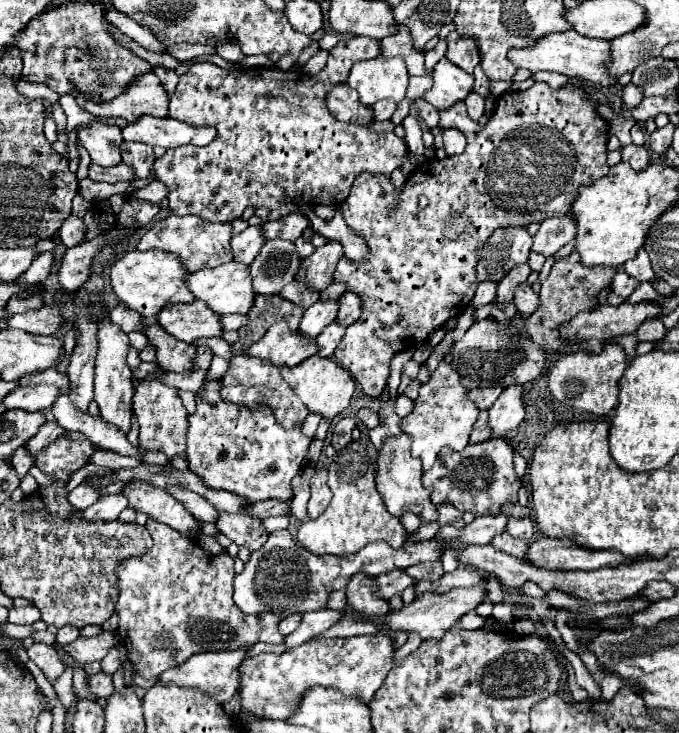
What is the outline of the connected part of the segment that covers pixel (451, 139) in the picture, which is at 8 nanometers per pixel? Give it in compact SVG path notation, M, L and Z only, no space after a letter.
M444 129L442 131L442 137L444 137L444 147L446 147L446 153L448 155L460 155L464 151L466 139L464 139L464 133L462 131Z

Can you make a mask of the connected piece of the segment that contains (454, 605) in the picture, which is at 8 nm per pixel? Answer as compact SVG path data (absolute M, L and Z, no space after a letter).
M472 585L472 587L458 587L452 589L448 593L424 593L420 597L416 597L410 605L404 605L400 611L390 611L384 617L384 631L386 633L398 633L398 631L406 631L406 633L420 633L422 639L442 639L444 633L466 613L474 611L480 603L484 603L488 597L486 587L484 585Z

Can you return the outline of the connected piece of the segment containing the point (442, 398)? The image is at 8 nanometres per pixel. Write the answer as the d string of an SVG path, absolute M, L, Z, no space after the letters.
M442 361L430 381L421 385L419 396L414 401L414 411L402 419L402 431L412 435L412 455L421 459L424 471L432 468L442 447L462 451L468 445L472 425L478 417L478 407L466 397L466 393L468 391L462 387L460 375L450 367L450 363Z

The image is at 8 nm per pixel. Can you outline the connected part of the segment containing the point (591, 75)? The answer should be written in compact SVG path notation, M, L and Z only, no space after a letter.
M566 31L566 33L554 33L554 35L546 35L544 39L540 39L534 47L530 49L514 49L508 53L508 59L520 67L520 69L528 69L528 71L554 71L554 73L562 73L570 79L584 79L590 81L594 85L600 85L602 89L608 89L612 85L618 85L618 79L610 75L608 67L610 67L610 43L604 39L588 39L576 31Z

